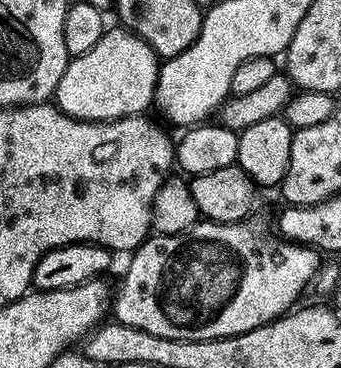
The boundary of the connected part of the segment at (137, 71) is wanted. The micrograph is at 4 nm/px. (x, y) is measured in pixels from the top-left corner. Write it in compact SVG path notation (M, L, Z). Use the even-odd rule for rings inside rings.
M123 28L105 29L104 35L82 56L69 61L62 80L54 95L54 105L72 118L81 118L83 122L112 122L115 118L130 118L145 113L147 106L153 105L156 97L156 78L160 74L160 62L156 53L137 34L131 34Z

